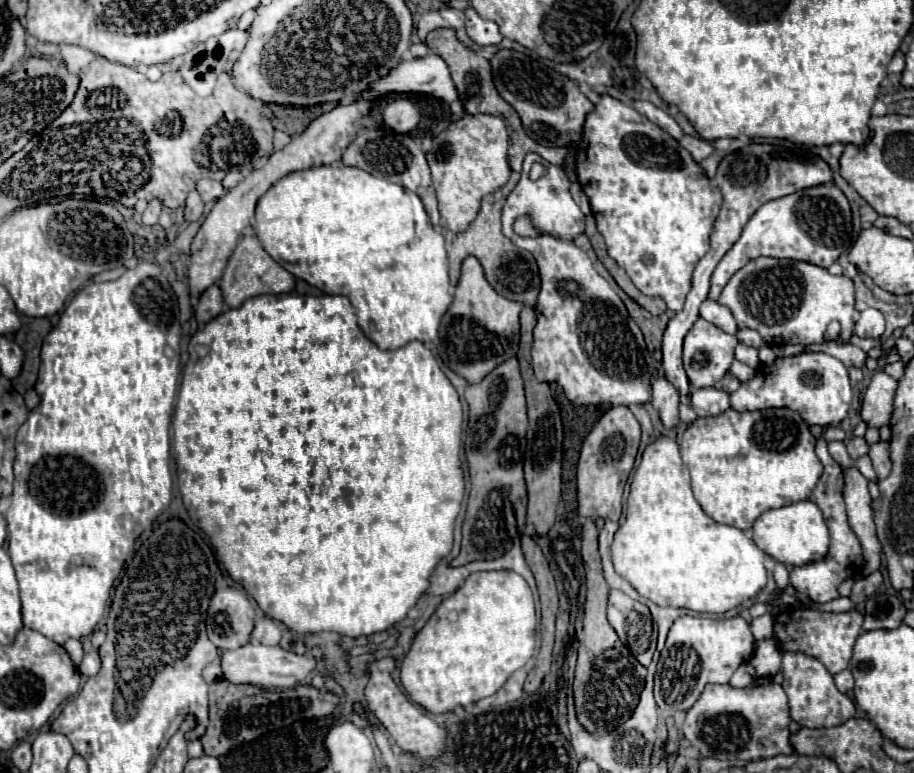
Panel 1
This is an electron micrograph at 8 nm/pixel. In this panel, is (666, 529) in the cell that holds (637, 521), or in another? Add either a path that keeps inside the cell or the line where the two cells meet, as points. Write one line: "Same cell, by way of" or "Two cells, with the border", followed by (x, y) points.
Same cell, by way of (651, 527)

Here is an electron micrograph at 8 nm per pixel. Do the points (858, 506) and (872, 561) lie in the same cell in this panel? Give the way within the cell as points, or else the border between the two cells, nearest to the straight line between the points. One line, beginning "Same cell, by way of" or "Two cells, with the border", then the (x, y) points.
Same cell, by way of (869, 529)

